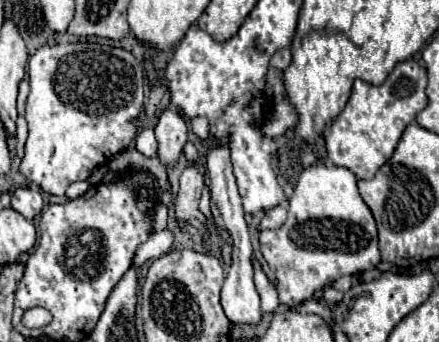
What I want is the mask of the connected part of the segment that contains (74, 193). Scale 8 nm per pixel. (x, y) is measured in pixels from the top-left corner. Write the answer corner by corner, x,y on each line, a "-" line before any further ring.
87,180
75,182
67,189
66,196
70,200
75,199
87,192
90,187
91,184

